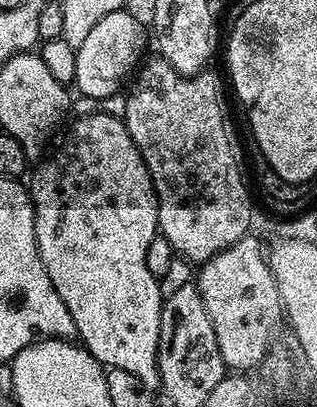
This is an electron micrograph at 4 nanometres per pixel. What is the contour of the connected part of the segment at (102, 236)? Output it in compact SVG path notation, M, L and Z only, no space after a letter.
M92 113L74 121L61 145L38 164L37 173L29 181L40 259L65 307L73 307L69 315L82 346L102 366L124 369L127 373L137 371L140 380L155 383L159 381L159 371L153 335L160 335L160 331L117 331L121 311L153 311L153 307L162 307L160 280L152 277L147 268L147 248L159 231L153 182L122 118Z

